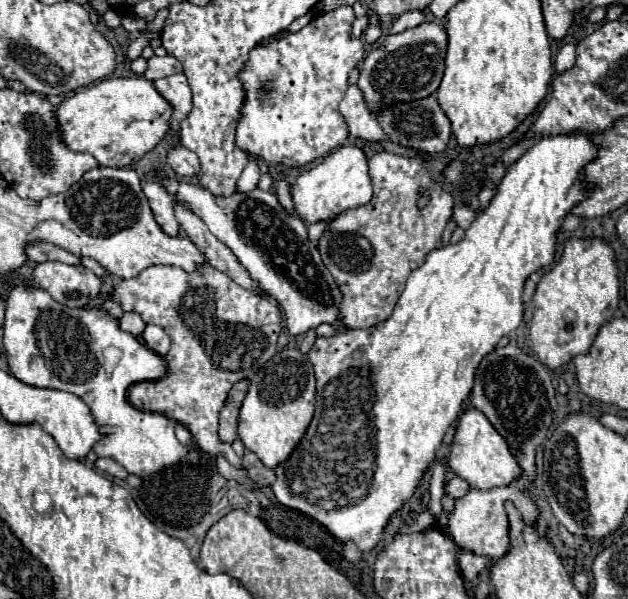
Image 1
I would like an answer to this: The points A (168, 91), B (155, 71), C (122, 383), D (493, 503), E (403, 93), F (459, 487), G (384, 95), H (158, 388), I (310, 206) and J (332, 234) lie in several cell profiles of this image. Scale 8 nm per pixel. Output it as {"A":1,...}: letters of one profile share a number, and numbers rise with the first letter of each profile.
{"A":1,"B":2,"C":3,"D":4,"E":5,"F":6,"G":5,"H":7,"I":8,"J":9}

